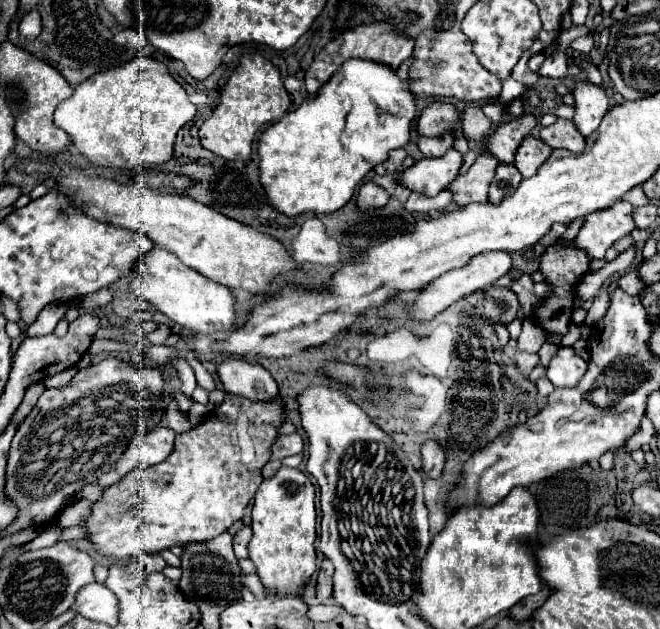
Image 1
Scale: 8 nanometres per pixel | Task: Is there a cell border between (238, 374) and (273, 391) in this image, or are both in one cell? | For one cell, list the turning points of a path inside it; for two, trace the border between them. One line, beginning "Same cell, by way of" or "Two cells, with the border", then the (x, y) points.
Same cell, by way of (258, 374)

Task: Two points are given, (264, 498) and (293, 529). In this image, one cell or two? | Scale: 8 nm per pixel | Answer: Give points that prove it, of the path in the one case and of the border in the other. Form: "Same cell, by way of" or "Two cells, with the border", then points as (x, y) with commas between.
Same cell, by way of (283, 509)

